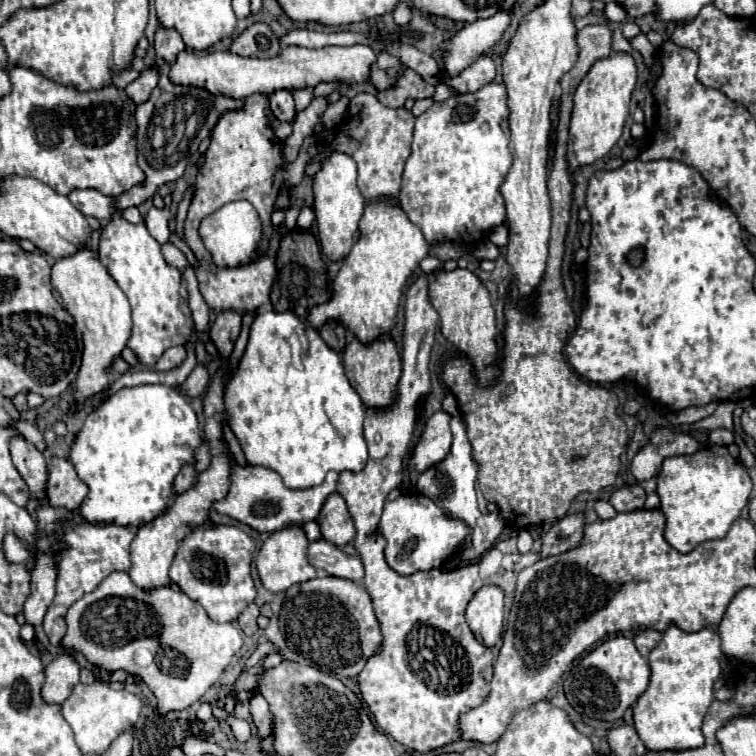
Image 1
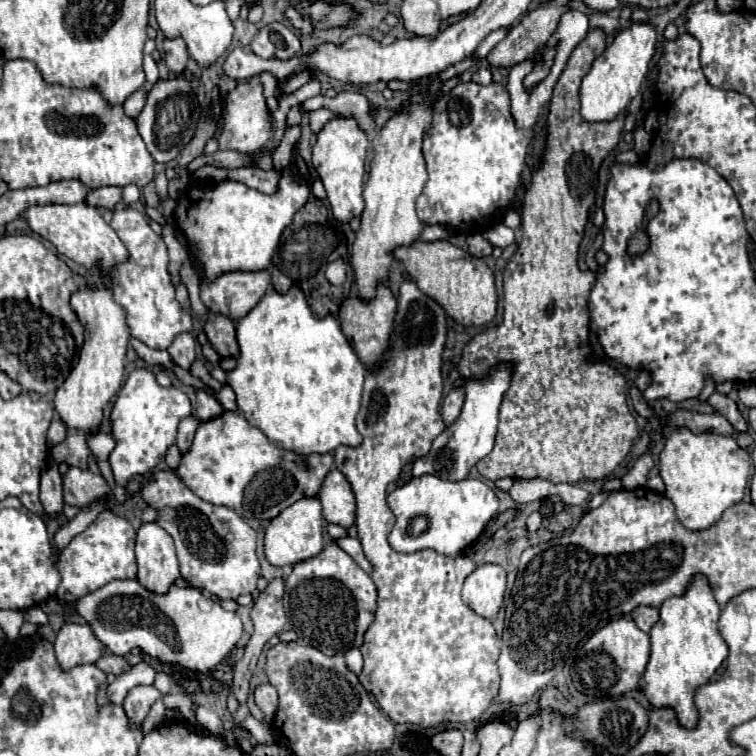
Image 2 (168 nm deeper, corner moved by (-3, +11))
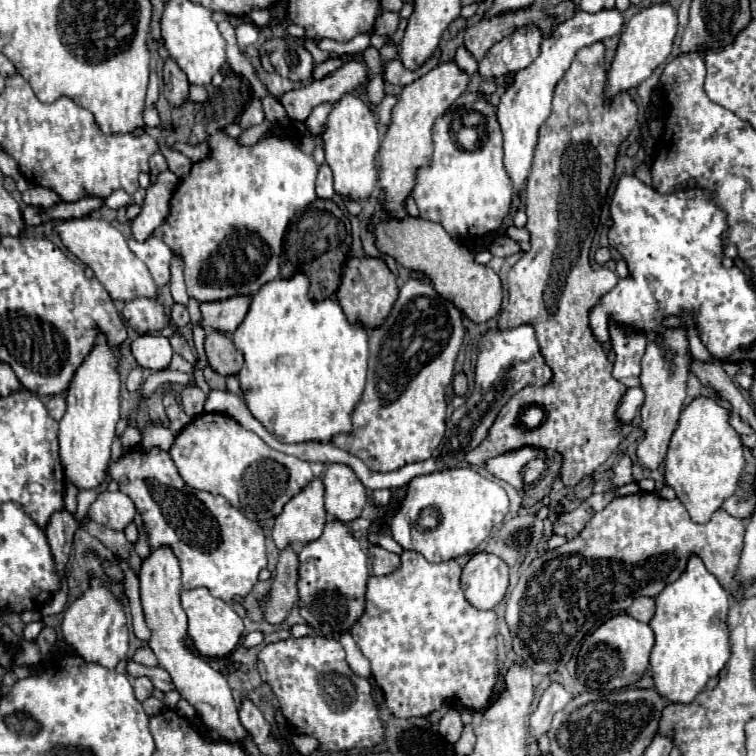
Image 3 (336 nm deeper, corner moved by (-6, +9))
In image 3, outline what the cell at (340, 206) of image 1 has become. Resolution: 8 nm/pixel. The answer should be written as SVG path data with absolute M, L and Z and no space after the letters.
M346 93L330 111L326 121L326 131L322 133L326 163L334 173L334 191L344 201L366 199L376 187L374 155L380 145L380 135L376 129L376 119L368 105L358 97Z

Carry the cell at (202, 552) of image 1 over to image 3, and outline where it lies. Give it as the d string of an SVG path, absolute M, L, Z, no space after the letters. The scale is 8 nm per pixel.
M158 447L150 453L136 449L122 455L112 465L110 475L142 513L150 529L150 547L172 547L182 567L184 589L206 587L210 595L226 603L238 595L246 597L252 591L258 583L258 573L266 567L264 531L254 521L246 519L224 497L188 487L170 455Z

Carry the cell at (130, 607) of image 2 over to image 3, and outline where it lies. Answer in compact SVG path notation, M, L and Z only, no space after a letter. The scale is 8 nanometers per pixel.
M206 587L182 591L180 599L182 599L182 609L188 615L188 637L192 639L194 649L202 657L206 657L206 659L222 659L222 657L230 655L240 645L240 639L242 639L242 633L244 633L244 623L232 611L232 607L228 603L212 597Z

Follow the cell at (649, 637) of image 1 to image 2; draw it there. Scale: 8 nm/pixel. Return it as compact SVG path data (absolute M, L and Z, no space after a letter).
M639 605L639 607L633 609L631 617L633 617L633 621L637 623L639 629L643 629L645 633L649 633L651 625L655 625L655 621L659 621L659 609L657 609L657 607Z

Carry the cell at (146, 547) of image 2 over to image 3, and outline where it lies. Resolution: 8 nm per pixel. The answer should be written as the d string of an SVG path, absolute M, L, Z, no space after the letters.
M170 547L152 549L148 557L142 559L142 567L138 573L140 579L140 599L144 607L146 623L152 631L152 639L148 647L158 657L160 665L170 673L176 691L198 711L206 727L218 731L226 741L240 743L246 737L246 729L238 719L238 707L232 699L232 691L226 679L214 671L204 657L198 657L192 649L184 645L186 639L186 615L180 607L180 563Z

